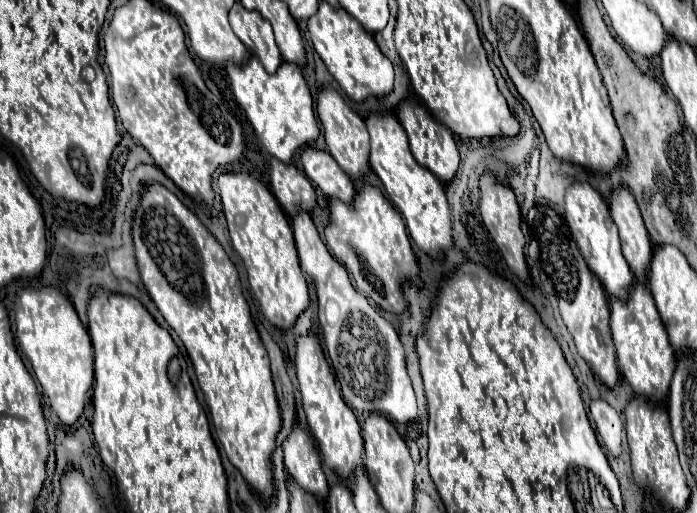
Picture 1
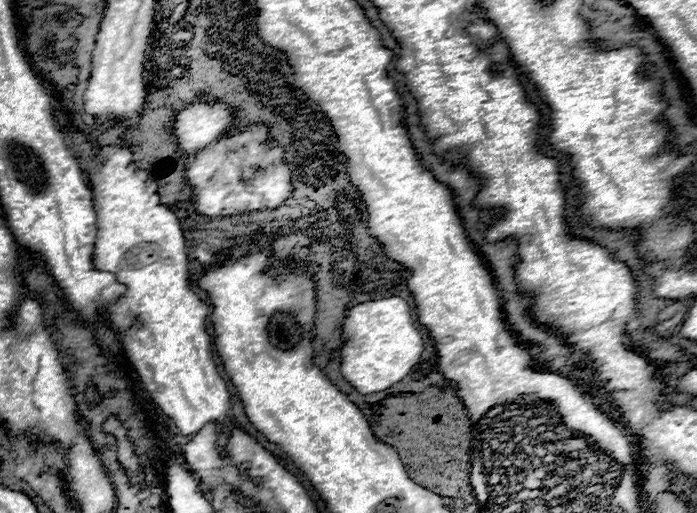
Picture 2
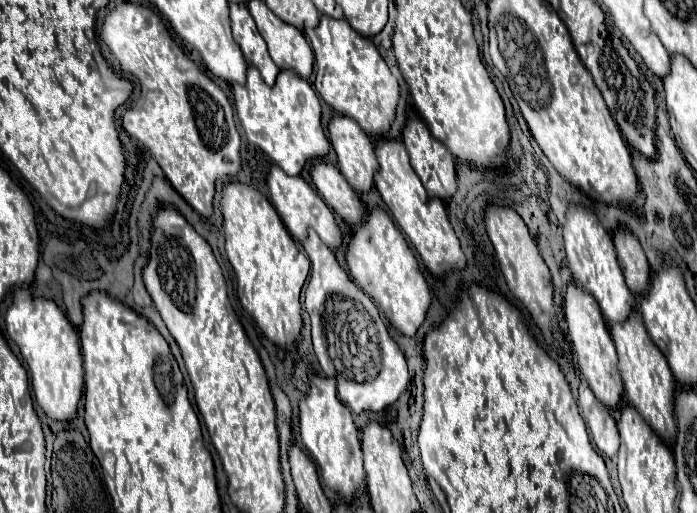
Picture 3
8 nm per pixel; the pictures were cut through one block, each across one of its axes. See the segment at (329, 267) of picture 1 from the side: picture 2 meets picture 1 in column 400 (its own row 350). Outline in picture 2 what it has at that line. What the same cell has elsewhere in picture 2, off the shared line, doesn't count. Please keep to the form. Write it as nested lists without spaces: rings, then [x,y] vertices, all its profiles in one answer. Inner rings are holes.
[[[400,296],[354,306],[348,314],[344,334],[348,344],[342,352],[342,374],[360,394],[380,392],[400,382],[406,374],[412,372],[424,350],[422,328],[414,324],[412,306],[406,298]]]

